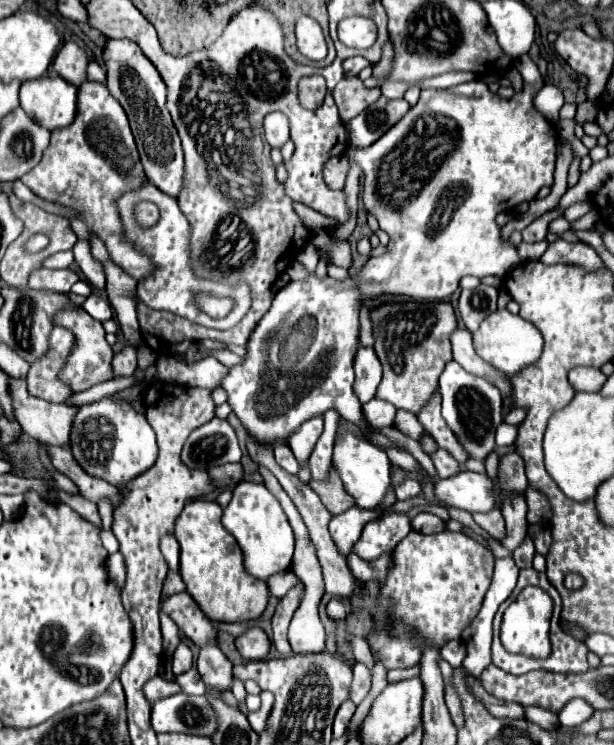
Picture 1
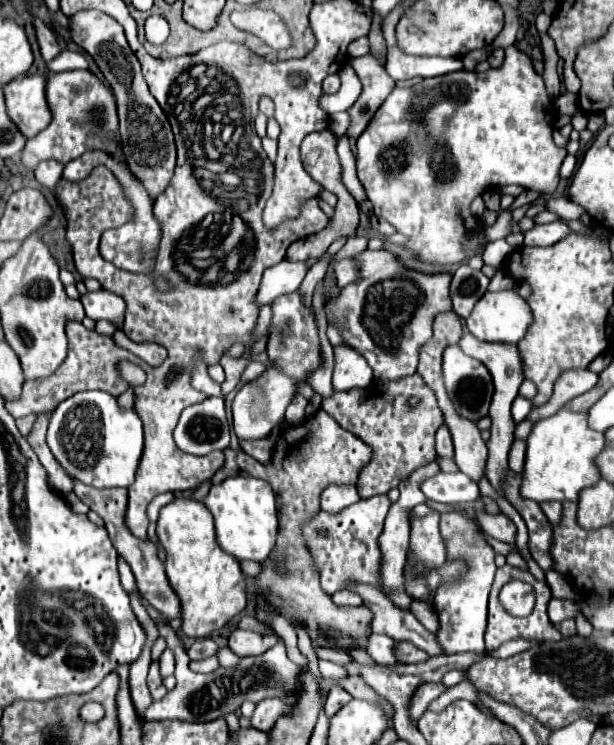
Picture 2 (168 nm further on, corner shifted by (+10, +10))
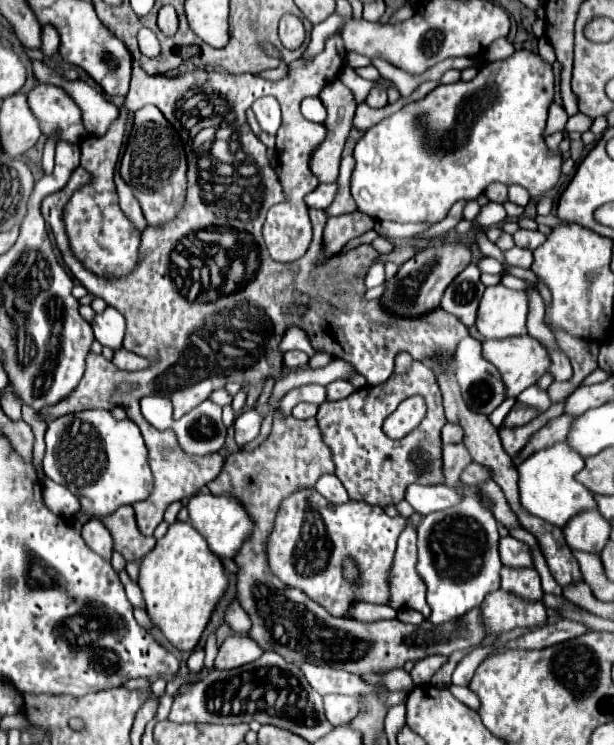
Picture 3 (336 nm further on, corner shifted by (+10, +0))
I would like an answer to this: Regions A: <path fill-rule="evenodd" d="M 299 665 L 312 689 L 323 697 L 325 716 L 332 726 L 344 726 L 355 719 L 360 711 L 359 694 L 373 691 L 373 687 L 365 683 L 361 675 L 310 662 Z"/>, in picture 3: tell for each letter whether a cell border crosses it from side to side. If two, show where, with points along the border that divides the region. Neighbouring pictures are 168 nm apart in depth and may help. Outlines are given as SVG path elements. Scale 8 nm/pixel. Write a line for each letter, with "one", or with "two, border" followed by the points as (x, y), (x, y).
A: two, border (322, 696), (329, 693), (338, 693), (354, 695), (357, 698)

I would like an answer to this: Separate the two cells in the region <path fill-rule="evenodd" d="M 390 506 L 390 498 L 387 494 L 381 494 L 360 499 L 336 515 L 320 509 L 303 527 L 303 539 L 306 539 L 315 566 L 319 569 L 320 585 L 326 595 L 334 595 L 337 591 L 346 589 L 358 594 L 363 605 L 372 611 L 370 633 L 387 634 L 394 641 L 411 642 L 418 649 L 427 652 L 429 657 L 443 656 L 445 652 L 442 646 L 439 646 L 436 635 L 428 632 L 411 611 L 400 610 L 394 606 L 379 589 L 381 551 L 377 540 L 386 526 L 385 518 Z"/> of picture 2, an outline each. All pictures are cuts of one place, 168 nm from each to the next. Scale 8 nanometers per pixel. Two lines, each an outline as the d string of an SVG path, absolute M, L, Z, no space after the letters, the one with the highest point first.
M387 494L360 499L336 515L320 509L303 527L303 539L306 539L315 566L319 569L320 585L326 595L334 595L345 589L347 584L379 587L381 551L377 540L386 526L385 518L390 506Z
M347 584L346 590L362 598L363 605L372 611L373 623L370 633L387 634L394 641L407 641L427 652L429 657L445 655L436 635L428 632L411 611L400 610L392 604L379 587L363 584Z

